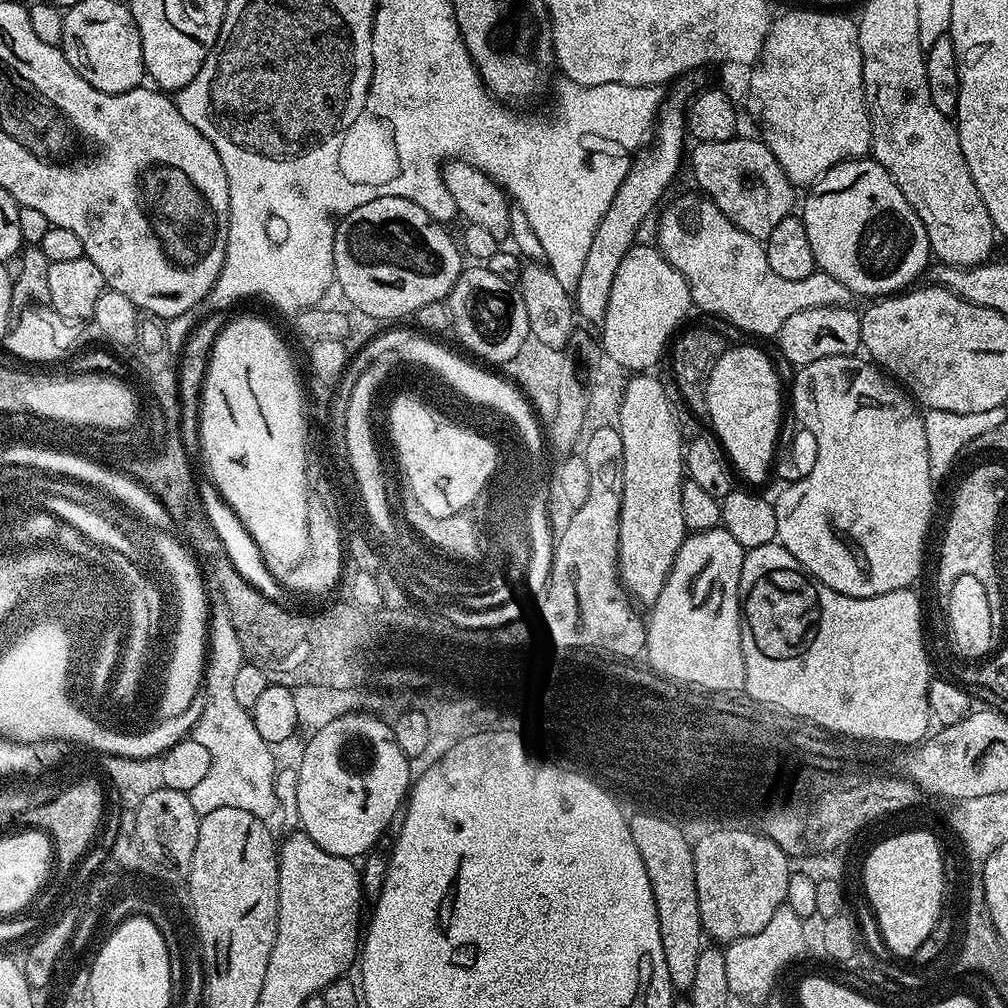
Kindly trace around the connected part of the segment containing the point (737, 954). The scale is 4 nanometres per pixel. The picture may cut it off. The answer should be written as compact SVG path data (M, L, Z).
M787 906L774 910L774 918L758 930L758 934L750 934L746 938L738 938L731 941L723 949L726 958L726 982L728 991L733 997L740 997L753 1002L763 1002L768 999L771 992L777 987L776 979L780 976L780 971L799 954L804 948L804 924L805 921L794 910Z

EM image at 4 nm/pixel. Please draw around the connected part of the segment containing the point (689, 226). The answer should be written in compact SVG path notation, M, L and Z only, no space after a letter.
M703 194L695 195L674 201L661 214L654 244L666 262L686 278L692 303L697 309L721 316L726 323L744 332L775 337L786 318L798 314L798 310L853 303L852 291L825 272L817 270L797 280L774 274L774 270L770 270L767 247L750 234L738 230L713 200Z

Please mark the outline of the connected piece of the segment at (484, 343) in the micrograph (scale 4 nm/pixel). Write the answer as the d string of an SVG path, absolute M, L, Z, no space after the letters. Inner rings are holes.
M486 266L465 267L458 282L454 282L446 303L452 315L451 331L456 332L460 344L473 352L473 357L481 356L492 364L504 366L508 360L522 350L522 342L530 338L526 302L522 302L519 291L507 284L498 274L490 274Z

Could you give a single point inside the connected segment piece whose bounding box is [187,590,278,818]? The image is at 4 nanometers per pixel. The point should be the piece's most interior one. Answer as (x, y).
(242, 773)

